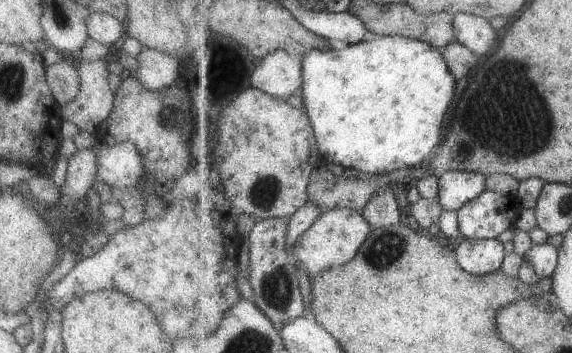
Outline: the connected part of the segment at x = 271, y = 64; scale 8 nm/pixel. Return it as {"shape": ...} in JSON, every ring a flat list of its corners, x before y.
{"shape":[[275,50,257,60,257,64,251,78,255,88,282,99,301,93,304,66,300,57,294,57,286,50]]}

